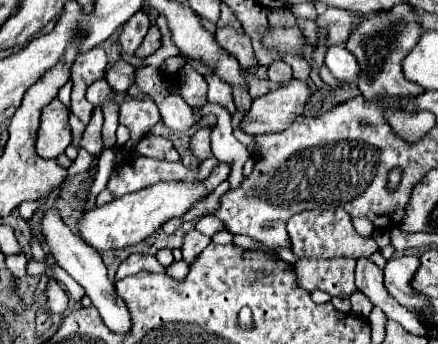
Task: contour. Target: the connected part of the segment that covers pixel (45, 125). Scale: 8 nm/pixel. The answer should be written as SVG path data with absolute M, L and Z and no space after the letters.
M53 99L41 111L35 149L43 159L55 159L67 149L69 143L71 143L69 109L59 99Z

